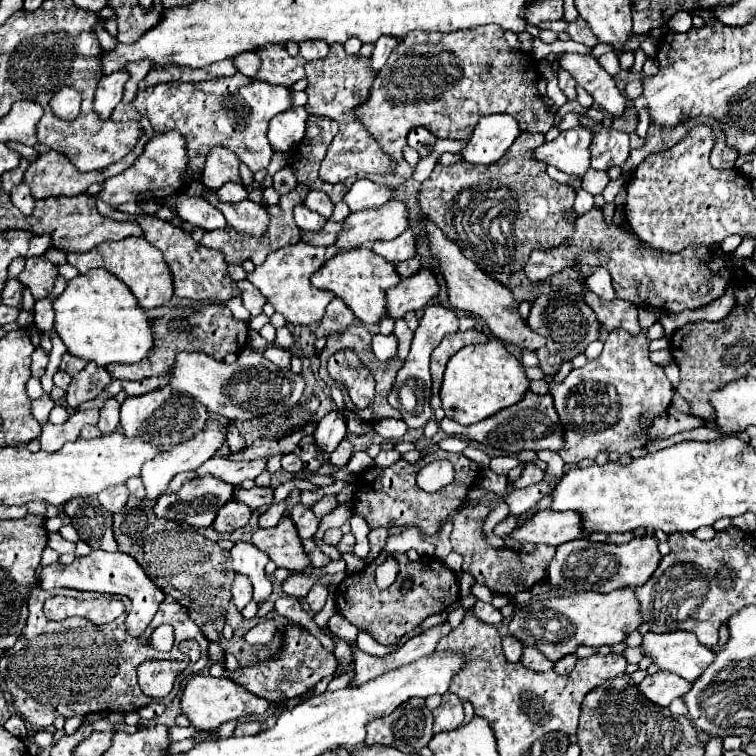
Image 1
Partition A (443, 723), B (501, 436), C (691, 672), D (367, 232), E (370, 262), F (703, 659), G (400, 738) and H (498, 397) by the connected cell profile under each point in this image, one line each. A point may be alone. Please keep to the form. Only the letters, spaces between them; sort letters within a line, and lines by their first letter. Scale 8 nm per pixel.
A
B
C F
D
E
G
H

